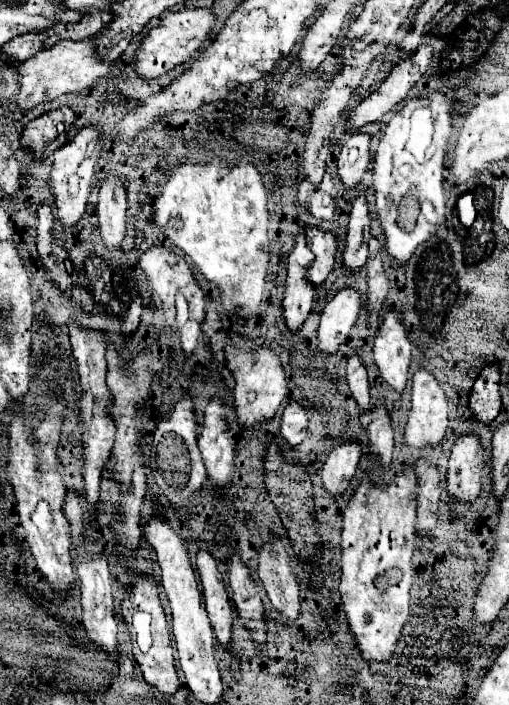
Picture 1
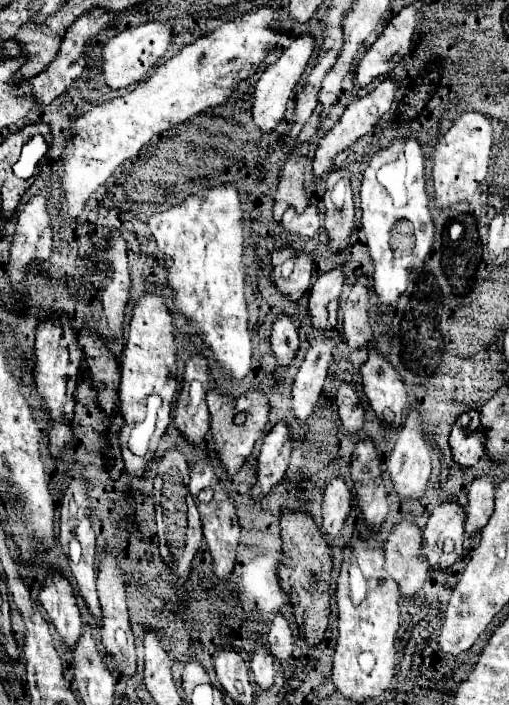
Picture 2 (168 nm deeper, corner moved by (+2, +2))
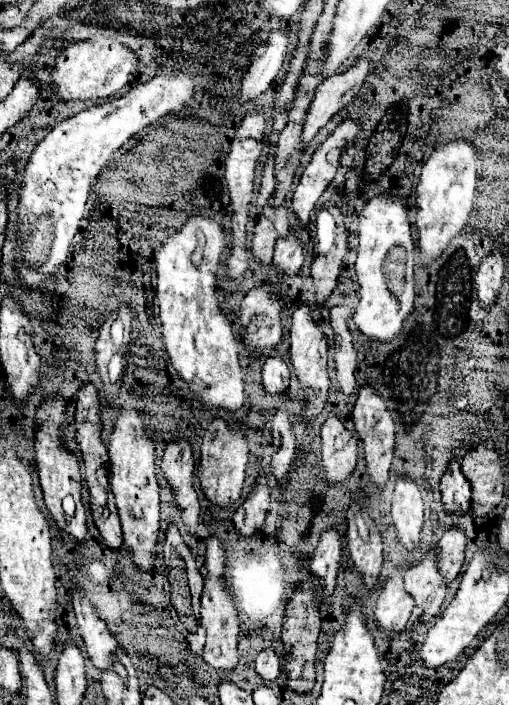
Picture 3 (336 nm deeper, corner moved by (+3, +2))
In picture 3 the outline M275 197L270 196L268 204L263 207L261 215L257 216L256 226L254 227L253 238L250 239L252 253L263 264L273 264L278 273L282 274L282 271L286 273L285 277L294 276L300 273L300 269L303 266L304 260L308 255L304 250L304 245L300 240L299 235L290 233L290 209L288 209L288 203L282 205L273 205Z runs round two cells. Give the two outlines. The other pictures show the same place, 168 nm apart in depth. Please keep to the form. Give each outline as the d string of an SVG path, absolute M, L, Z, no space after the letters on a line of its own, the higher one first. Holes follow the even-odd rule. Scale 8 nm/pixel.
M270 196L268 204L257 216L253 238L250 239L252 253L263 264L273 264L275 244L279 237L290 234L290 209L288 203L273 205L275 197Z
M290 233L287 236L279 237L275 244L273 265L277 268L278 273L282 274L284 271L286 278L300 273L302 263L308 255L298 236Z

